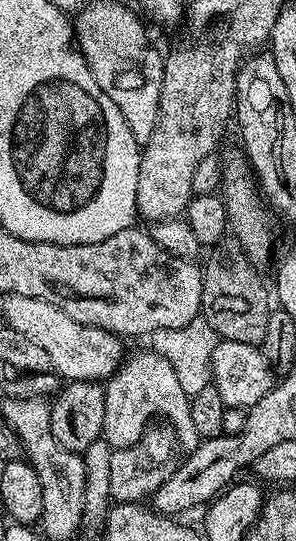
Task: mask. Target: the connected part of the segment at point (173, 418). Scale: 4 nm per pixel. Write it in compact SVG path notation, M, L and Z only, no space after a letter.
M147 350L136 353L131 360L130 357L123 359L117 372L105 381L104 387L106 397L102 435L109 440L111 448L128 447L136 443L155 418L161 418L174 428L183 449L189 450L198 444L200 437L192 422L190 397L184 394L172 366L168 366L168 358L159 352Z

